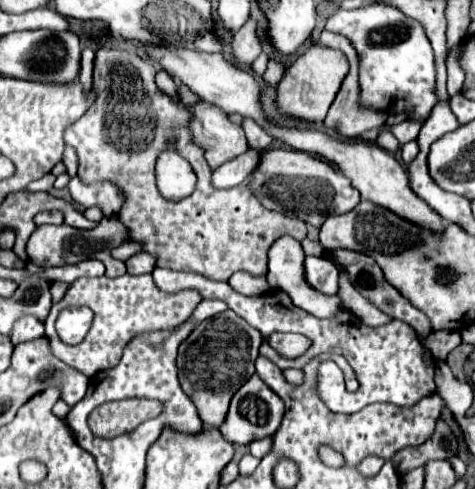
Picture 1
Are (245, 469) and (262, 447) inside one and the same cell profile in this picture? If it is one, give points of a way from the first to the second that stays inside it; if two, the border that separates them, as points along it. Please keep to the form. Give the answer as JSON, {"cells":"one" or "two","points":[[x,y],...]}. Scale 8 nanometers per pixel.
{"cells":"two","points":[[247,452],[261,460]]}

